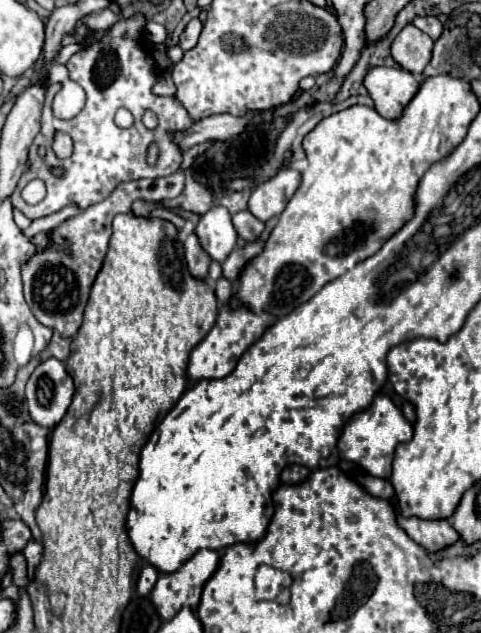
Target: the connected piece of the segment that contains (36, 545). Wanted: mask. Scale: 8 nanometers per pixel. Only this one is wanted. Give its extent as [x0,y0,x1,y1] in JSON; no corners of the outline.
[24,539,42,577]

